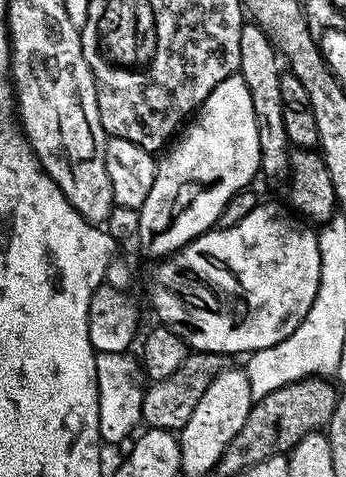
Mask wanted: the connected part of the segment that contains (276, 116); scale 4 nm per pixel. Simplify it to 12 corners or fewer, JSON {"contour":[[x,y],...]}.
{"contour":[[250,20],[240,32],[238,75],[252,95],[259,171],[285,179],[284,66]]}

